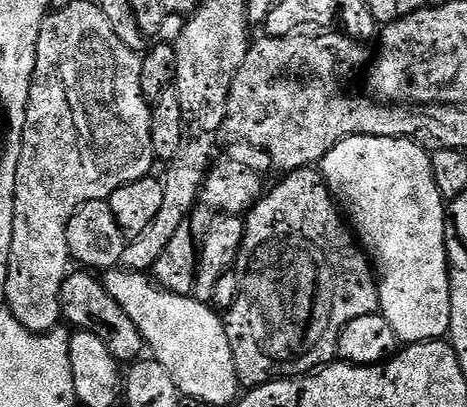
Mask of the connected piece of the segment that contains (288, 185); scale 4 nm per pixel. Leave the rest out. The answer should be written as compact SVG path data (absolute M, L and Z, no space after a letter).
M304 169L284 174L280 178L283 180L272 191L270 188L259 196L258 201L251 206L243 219L243 240L233 268L234 277L239 283L239 292L233 305L226 312L227 317L225 316L225 338L227 348L231 352L234 378L237 380L238 386L240 388L243 386L243 389L264 387L266 383L273 383L276 379L294 379L308 373L318 372L319 368L328 366L336 358L341 329L345 329L345 325L349 325L349 321L357 321L357 317L374 315L379 310L379 288L376 276L373 274L372 264L371 267L367 264L368 256L360 250L352 232L345 226L340 208L327 189L321 186L320 176L316 172L314 175L313 172L314 170Z

